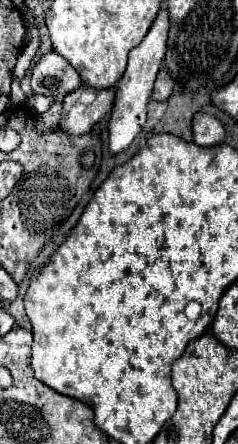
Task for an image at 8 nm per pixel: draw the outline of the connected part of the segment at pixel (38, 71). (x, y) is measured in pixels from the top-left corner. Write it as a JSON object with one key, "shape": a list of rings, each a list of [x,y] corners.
{"shape":[[[50,50],[32,66],[30,84],[34,94],[60,96],[76,90],[82,84],[82,80],[68,60],[64,60],[58,52]]]}

